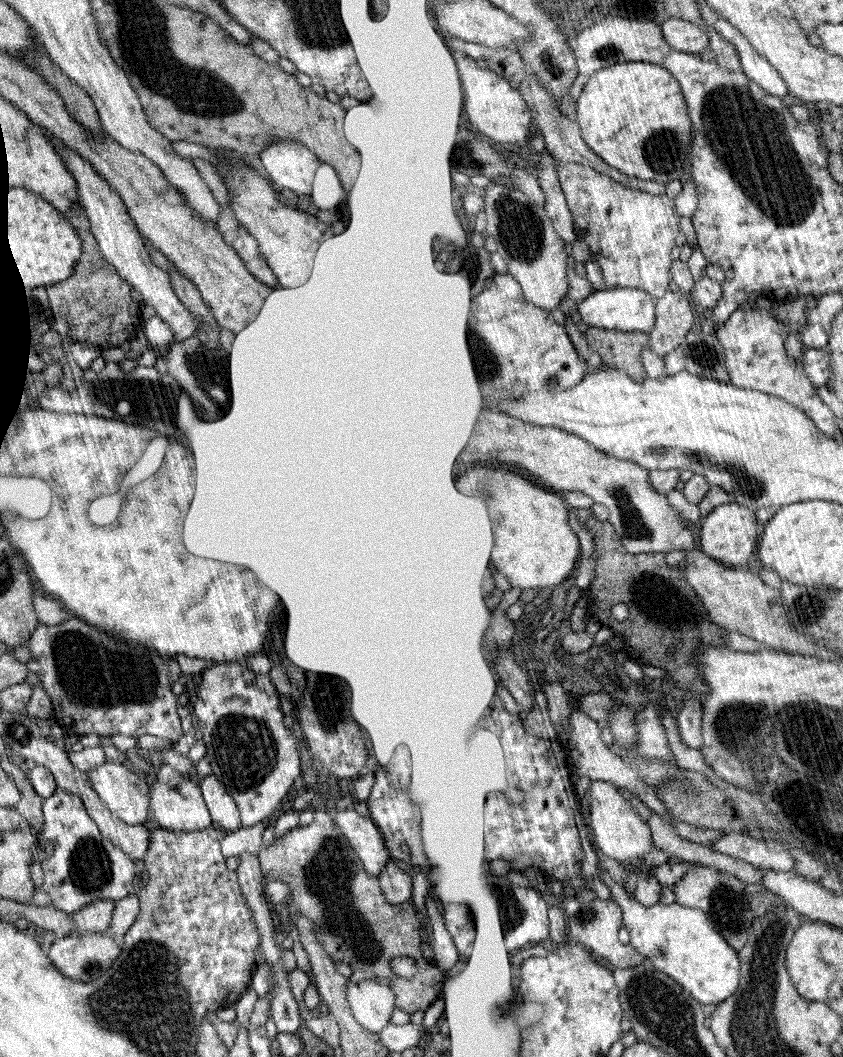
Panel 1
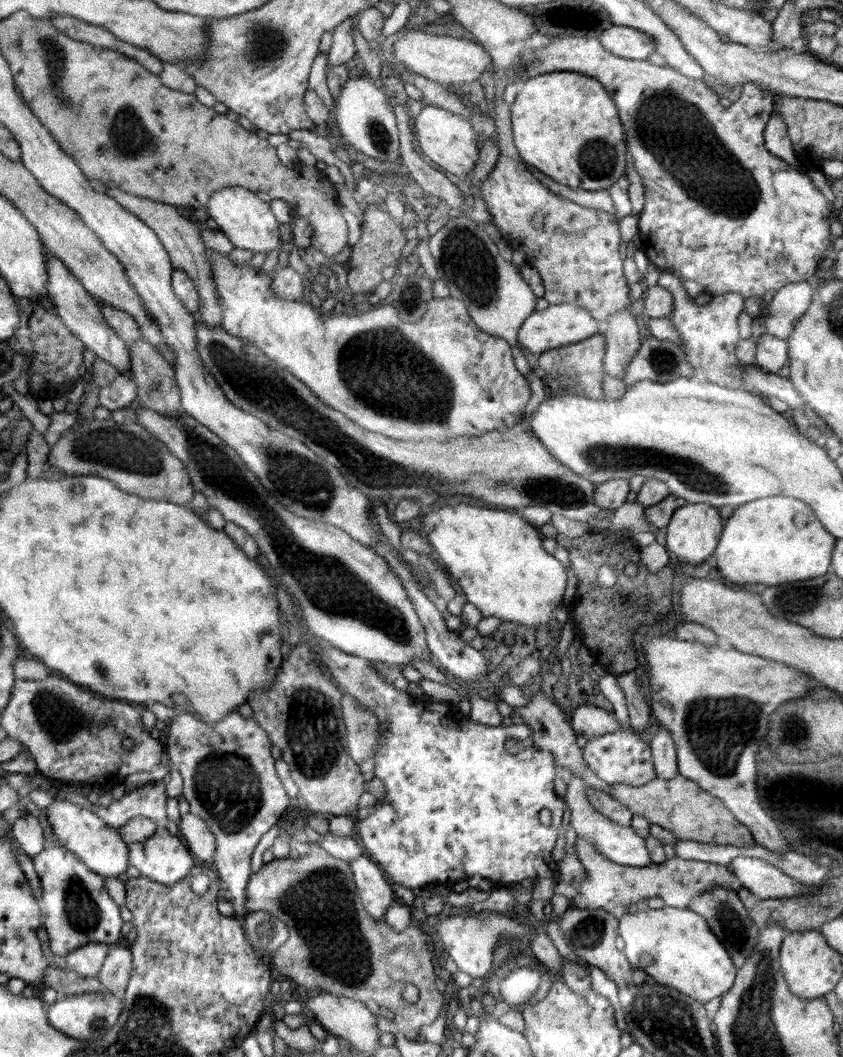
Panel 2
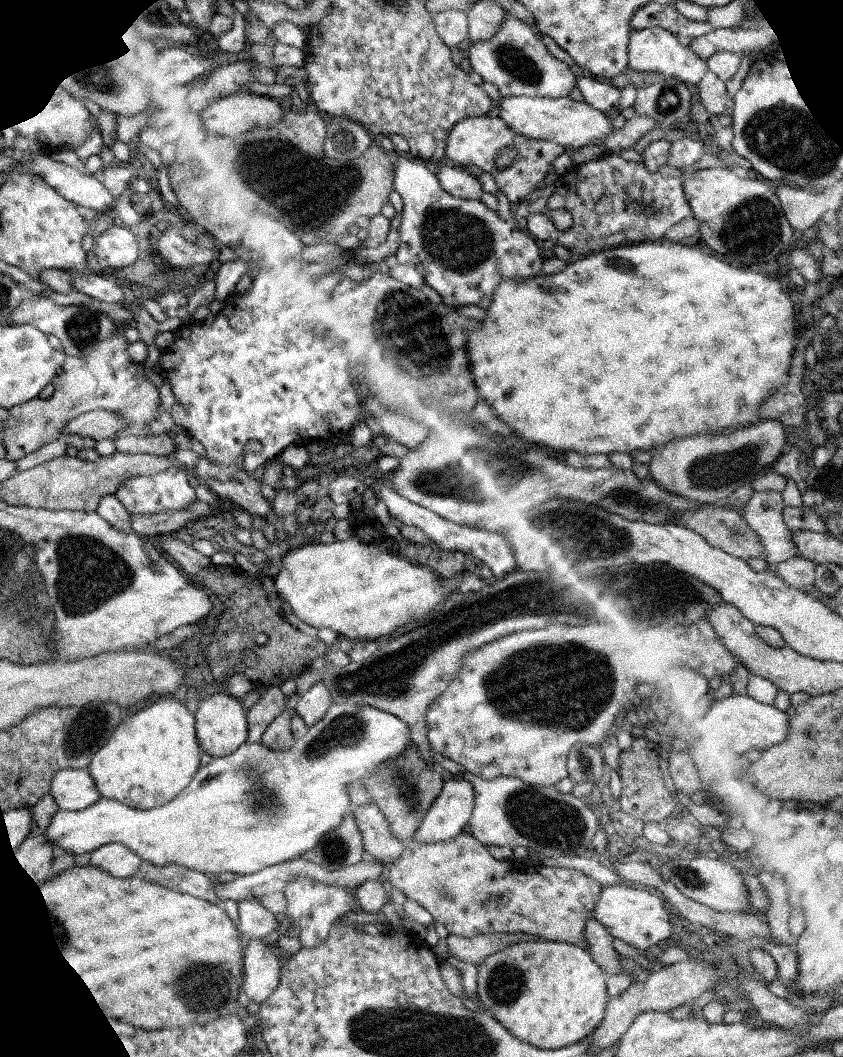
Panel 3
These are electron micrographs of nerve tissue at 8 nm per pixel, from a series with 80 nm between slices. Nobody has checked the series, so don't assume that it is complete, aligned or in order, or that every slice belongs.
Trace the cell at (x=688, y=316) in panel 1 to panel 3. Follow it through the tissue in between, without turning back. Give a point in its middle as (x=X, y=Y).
(x=377, y=840)

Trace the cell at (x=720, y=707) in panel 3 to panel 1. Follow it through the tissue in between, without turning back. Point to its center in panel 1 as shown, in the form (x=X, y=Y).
(x=290, y=164)

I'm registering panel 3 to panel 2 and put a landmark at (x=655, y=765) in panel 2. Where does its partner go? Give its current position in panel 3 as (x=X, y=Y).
(x=124, y=508)

